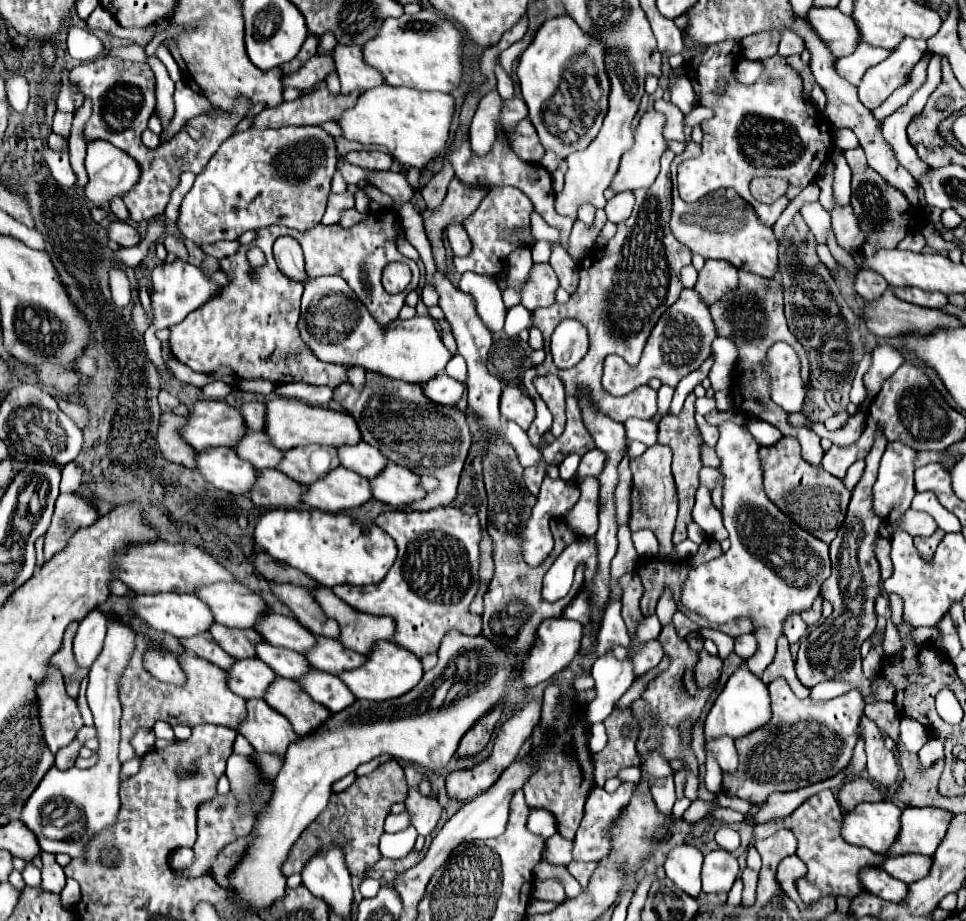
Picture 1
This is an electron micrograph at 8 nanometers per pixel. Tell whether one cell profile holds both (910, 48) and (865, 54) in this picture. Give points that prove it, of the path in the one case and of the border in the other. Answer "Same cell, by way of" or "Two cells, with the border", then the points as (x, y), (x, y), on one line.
Two cells, with the border (857, 86), (864, 78), (866, 71), (885, 61), (892, 55), (893, 50)

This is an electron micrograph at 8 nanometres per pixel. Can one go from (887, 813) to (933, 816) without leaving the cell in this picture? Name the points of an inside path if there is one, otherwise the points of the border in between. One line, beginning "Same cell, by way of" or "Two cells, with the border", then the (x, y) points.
Two cells, with the border (886, 854), (889, 853), (889, 850), (893, 848), (898, 840), (903, 811)

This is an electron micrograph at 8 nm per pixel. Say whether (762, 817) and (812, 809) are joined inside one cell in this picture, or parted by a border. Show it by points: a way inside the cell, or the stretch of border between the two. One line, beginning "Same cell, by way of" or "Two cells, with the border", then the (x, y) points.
Two cells, with the border (757, 824), (767, 823), (775, 818), (790, 815), (804, 801), (822, 791), (833, 790), (835, 792)

